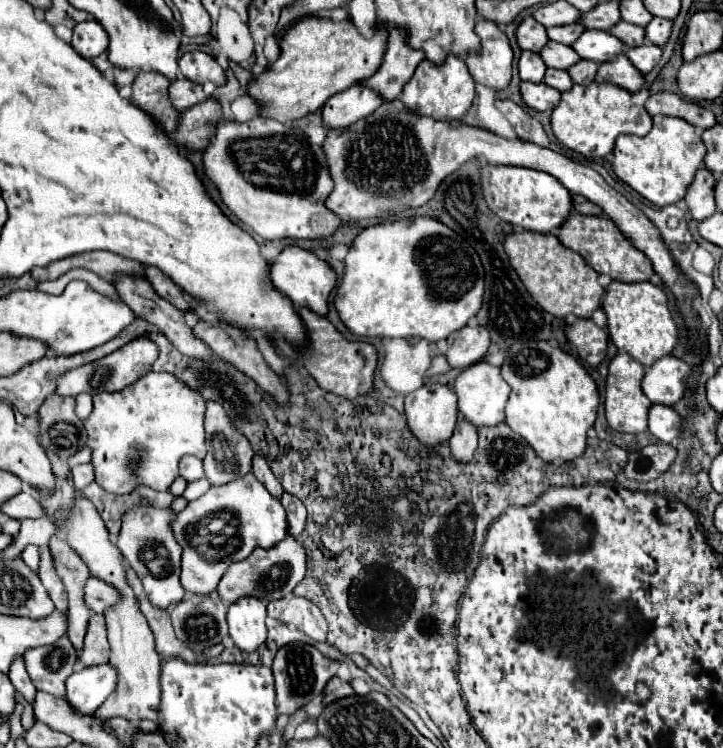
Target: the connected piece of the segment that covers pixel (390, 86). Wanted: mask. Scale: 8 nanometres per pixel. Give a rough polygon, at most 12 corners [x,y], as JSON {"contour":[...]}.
{"contour":[[390,26],[388,50],[374,76],[362,84],[386,102],[402,94],[422,50],[406,30]]}

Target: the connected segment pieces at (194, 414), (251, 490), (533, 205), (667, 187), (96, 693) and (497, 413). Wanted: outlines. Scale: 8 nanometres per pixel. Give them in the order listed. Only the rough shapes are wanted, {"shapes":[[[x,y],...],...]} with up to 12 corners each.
{"shapes":[[[150,372],[84,420],[110,494],[168,490],[206,456],[206,402]],[[252,472],[188,502],[170,528],[180,582],[210,594],[230,564],[288,534]],[[480,166],[488,208],[532,232],[556,232],[572,210],[550,174]],[[664,116],[616,138],[612,170],[654,206],[684,198],[706,146]],[[108,664],[86,666],[66,680],[74,710],[94,710],[114,692]],[[478,362],[454,382],[458,412],[476,428],[504,420],[500,368]]]}

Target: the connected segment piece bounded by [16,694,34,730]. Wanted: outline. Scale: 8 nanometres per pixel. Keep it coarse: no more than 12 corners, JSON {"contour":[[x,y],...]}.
{"contour":[[20,694],[16,700],[24,706],[22,726],[28,728],[34,724],[34,710]]}

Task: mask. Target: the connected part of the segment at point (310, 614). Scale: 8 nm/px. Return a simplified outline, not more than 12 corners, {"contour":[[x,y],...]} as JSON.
{"contour":[[306,598],[274,600],[268,616],[326,640],[326,620]]}

